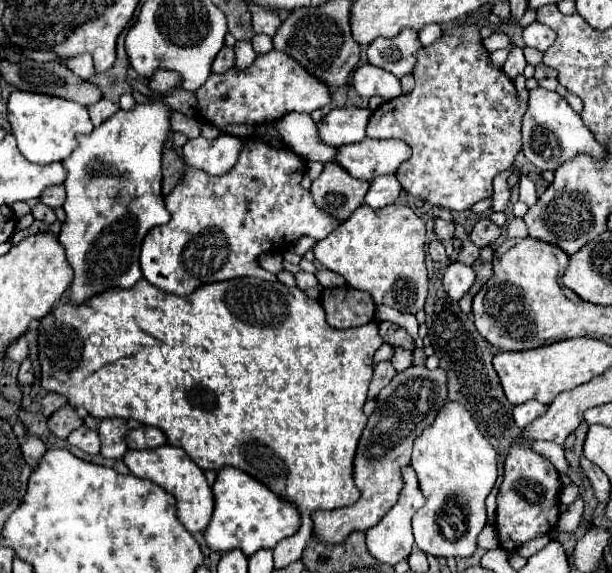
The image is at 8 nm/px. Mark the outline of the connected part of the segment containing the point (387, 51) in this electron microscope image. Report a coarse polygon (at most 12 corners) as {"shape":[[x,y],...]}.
{"shape":[[415,30],[367,46],[373,66],[401,78],[421,48]]}

